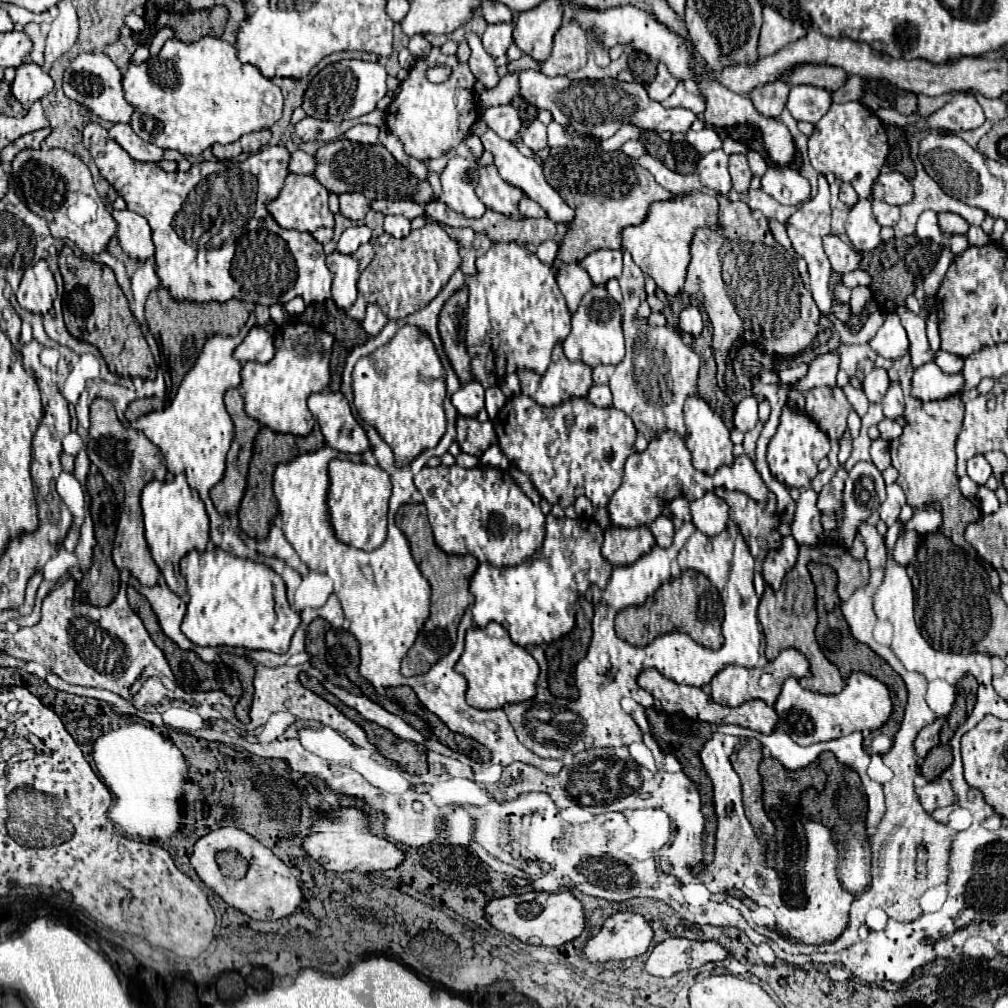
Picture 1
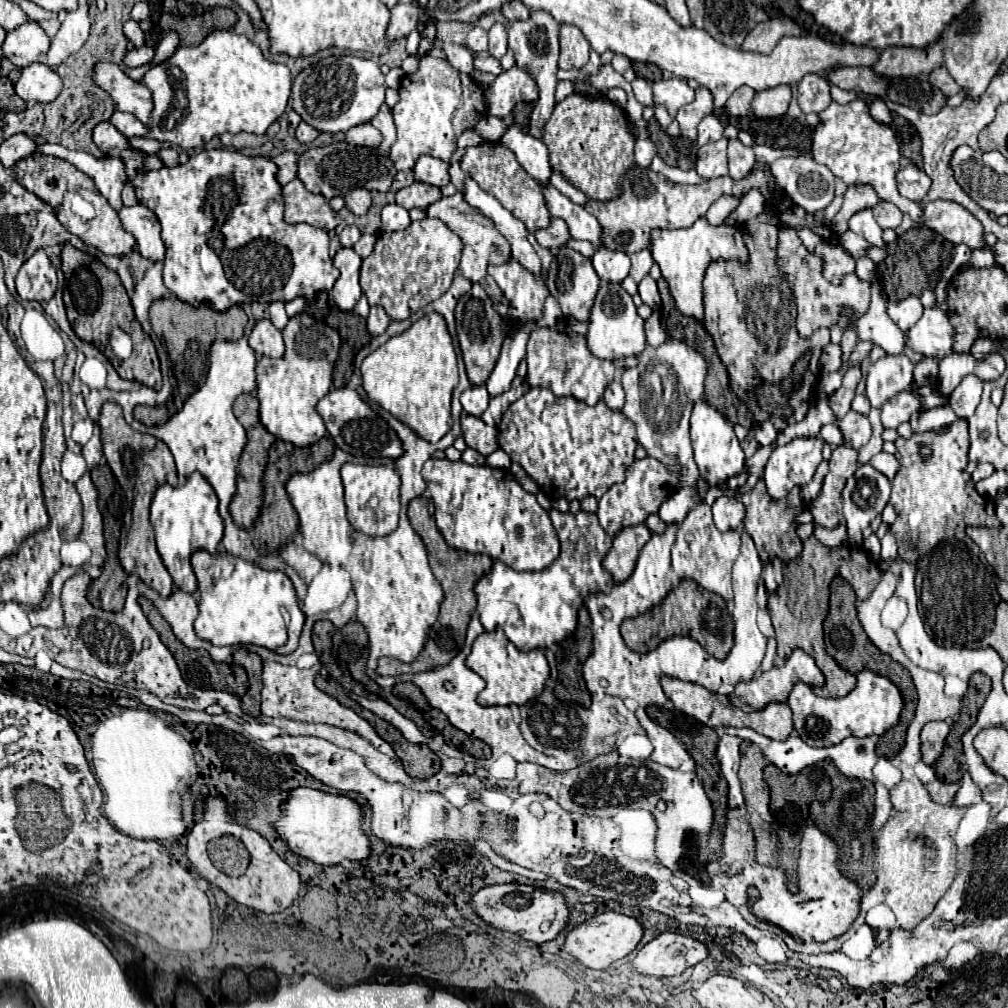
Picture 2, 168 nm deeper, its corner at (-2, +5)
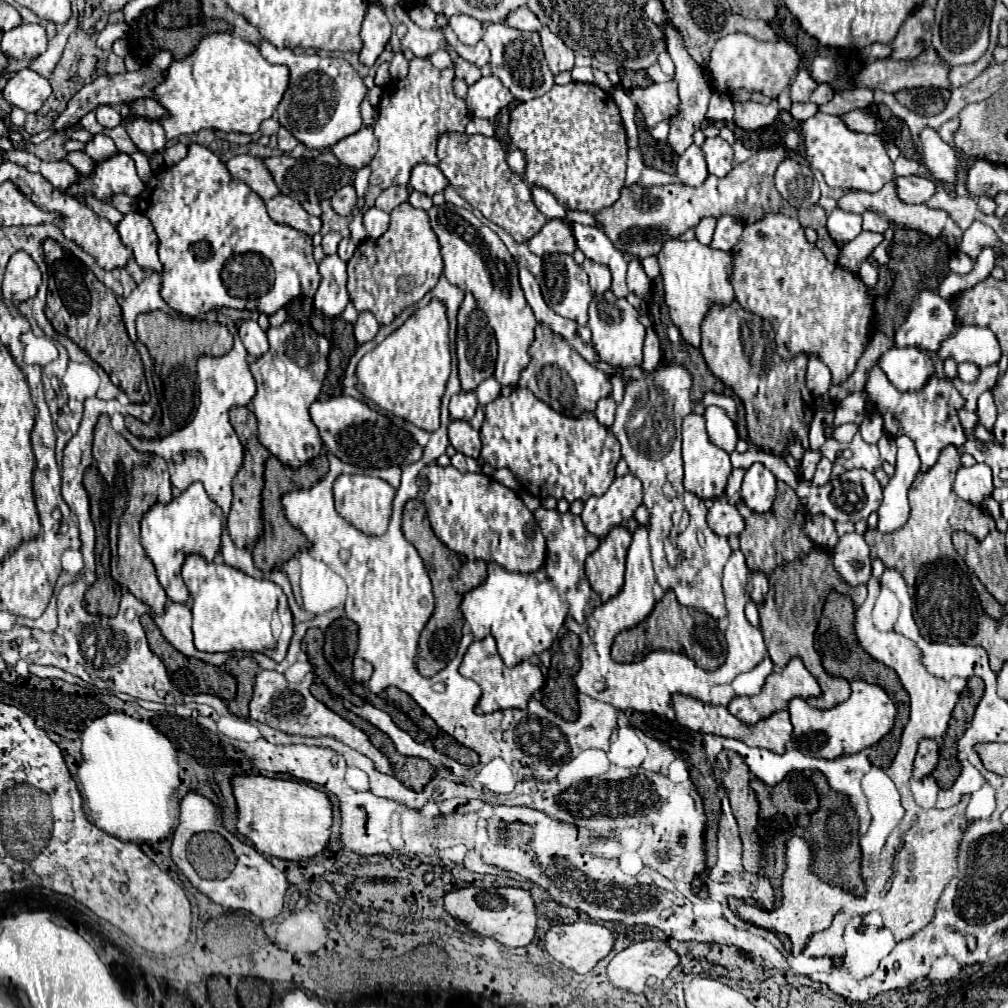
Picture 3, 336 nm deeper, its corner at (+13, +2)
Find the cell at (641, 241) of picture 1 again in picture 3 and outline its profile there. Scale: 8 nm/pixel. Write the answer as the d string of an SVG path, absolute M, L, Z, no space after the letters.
M672 238L664 242L662 250L656 256L660 264L660 274L664 280L664 300L670 310L670 318L678 326L682 338L688 344L698 348L700 346L700 324L708 310L708 302L728 304L734 298L734 288L730 282L730 276L734 270L732 252L714 250L710 246L700 244L696 238L688 242L680 238Z

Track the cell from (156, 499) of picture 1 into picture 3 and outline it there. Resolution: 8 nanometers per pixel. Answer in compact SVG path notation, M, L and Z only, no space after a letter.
M200 482L190 484L180 496L174 496L172 502L160 504L156 502L140 522L142 528L142 546L146 550L146 556L152 560L158 580L162 588L166 590L168 598L172 602L184 604L188 600L188 588L180 576L182 562L188 554L200 554L208 562L212 562L220 552L220 534L222 534L222 510L216 506L204 486Z

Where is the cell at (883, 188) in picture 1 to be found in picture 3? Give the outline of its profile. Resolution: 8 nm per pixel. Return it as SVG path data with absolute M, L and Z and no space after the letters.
M896 176L896 192L898 198L906 204L922 204L934 194L934 186L928 178L920 176Z

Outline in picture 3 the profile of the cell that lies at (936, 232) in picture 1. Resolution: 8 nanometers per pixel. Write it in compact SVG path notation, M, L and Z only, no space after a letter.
M816 112L802 122L802 136L806 146L806 158L814 170L820 170L830 188L842 190L866 190L876 192L894 178L892 160L888 158L882 142L874 134L852 132L840 116Z

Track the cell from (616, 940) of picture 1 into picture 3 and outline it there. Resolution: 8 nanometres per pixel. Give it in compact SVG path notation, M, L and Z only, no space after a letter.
M578 920L574 924L552 926L544 938L544 944L546 944L546 950L550 952L550 956L578 974L588 974L596 966L596 962L600 962L602 958L606 958L610 954L610 950L614 948L614 942L616 942L616 938L608 928L604 928L596 922L584 922L584 920Z

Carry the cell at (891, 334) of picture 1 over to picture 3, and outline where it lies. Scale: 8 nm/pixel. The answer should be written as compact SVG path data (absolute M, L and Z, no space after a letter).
M960 326L940 342L936 356L940 362L952 358L954 362L974 362L976 366L986 368L1000 360L1000 346L988 328Z

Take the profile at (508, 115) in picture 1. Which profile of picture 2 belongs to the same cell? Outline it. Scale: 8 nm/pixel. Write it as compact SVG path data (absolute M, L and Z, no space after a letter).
M511 119L507 121L509 129L501 137L501 145L511 149L517 155L517 161L527 171L529 177L533 177L537 183L549 183L551 177L551 165L549 165L549 151L547 145L539 139L523 133Z

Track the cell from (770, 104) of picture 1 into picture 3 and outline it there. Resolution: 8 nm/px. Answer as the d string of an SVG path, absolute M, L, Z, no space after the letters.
M772 100L770 104L758 104L758 102L734 102L736 114L734 122L744 130L758 130L764 126L770 126L778 116L778 104Z

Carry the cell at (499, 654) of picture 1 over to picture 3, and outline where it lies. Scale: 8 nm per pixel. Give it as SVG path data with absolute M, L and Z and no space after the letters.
M486 636L484 640L472 642L468 646L460 664L460 674L466 678L472 678L482 688L482 696L476 704L476 714L488 714L488 712L506 710L506 708L524 708L532 698L532 694L544 684L540 668L530 664L528 660L516 666L506 666L496 650L496 642L492 636Z

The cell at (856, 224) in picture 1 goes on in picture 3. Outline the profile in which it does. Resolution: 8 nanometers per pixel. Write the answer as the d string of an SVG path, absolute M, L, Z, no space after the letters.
M836 208L830 216L828 216L828 232L832 236L834 242L850 242L854 240L862 228L862 216L860 214L852 214L852 212L844 212L840 208Z

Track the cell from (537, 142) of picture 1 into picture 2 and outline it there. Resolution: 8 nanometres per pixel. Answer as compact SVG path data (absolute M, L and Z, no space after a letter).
M533 11L527 21L515 21L509 27L509 49L515 53L515 63L519 69L527 71L527 75L537 83L539 87L539 99L535 101L533 115L531 115L531 135L541 139L543 125L547 117L553 111L555 105L555 87L559 83L557 79L557 61L559 61L559 23L551 19L547 11Z

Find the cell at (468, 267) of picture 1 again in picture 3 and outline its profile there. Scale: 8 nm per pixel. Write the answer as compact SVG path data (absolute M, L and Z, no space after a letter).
M450 202L442 206L432 206L428 210L432 230L436 232L444 258L444 276L454 286L464 292L472 292L478 308L488 316L488 324L492 326L498 340L498 360L494 376L506 386L516 386L516 378L520 370L528 366L528 342L534 338L534 326L538 324L530 306L524 302L524 294L520 290L518 274L514 258L502 240L492 232L486 224L482 224L470 210L458 208Z

